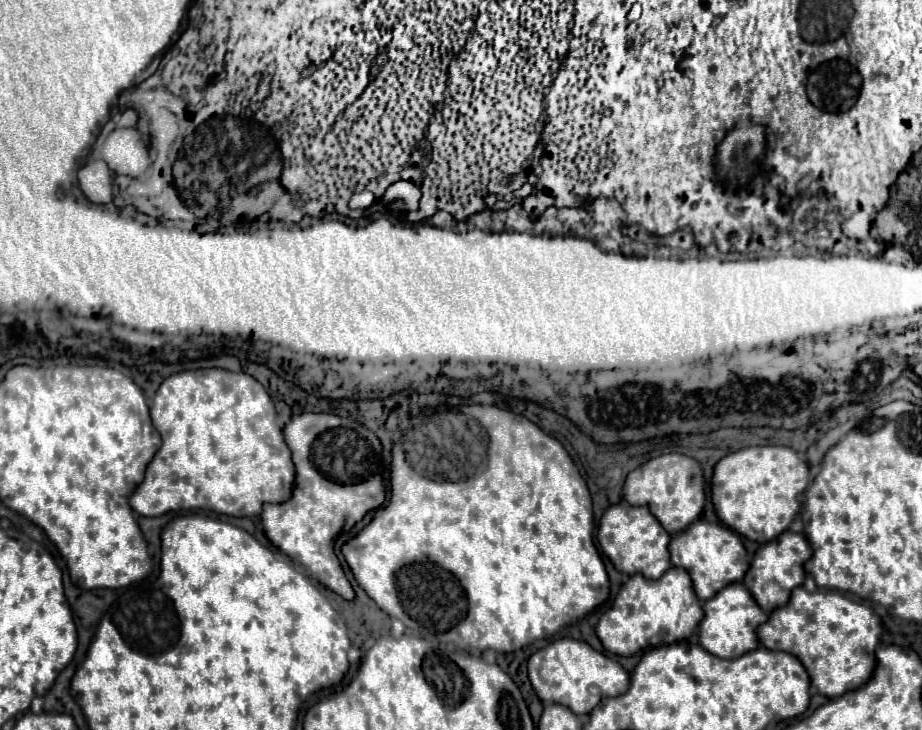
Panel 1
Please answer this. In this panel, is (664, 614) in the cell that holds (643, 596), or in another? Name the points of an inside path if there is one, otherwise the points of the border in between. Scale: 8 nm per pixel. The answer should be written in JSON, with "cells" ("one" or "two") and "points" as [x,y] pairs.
{"cells":"one","points":[[647,591],[654,612]]}

